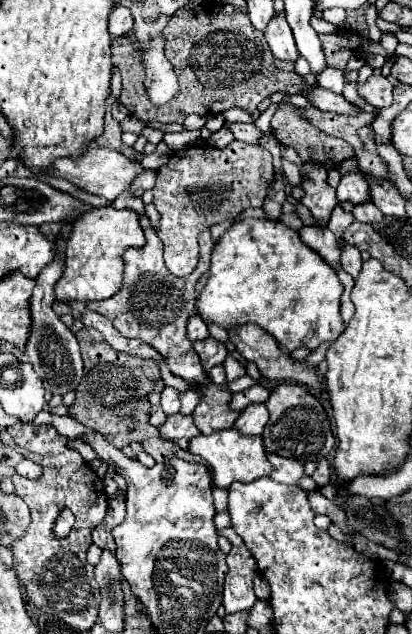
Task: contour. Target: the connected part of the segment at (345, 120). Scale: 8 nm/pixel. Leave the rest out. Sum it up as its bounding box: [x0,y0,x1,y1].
[297,107,387,177]

